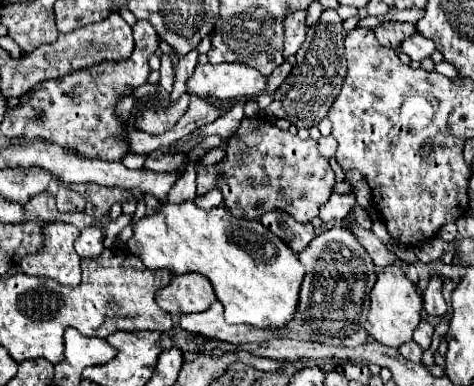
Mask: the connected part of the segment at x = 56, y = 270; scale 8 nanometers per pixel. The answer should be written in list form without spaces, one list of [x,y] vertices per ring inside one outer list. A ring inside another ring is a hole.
[[[48,223],[42,233],[42,249],[20,259],[26,275],[52,277],[62,285],[80,285],[80,257],[74,251],[74,241],[80,231],[70,223]]]

